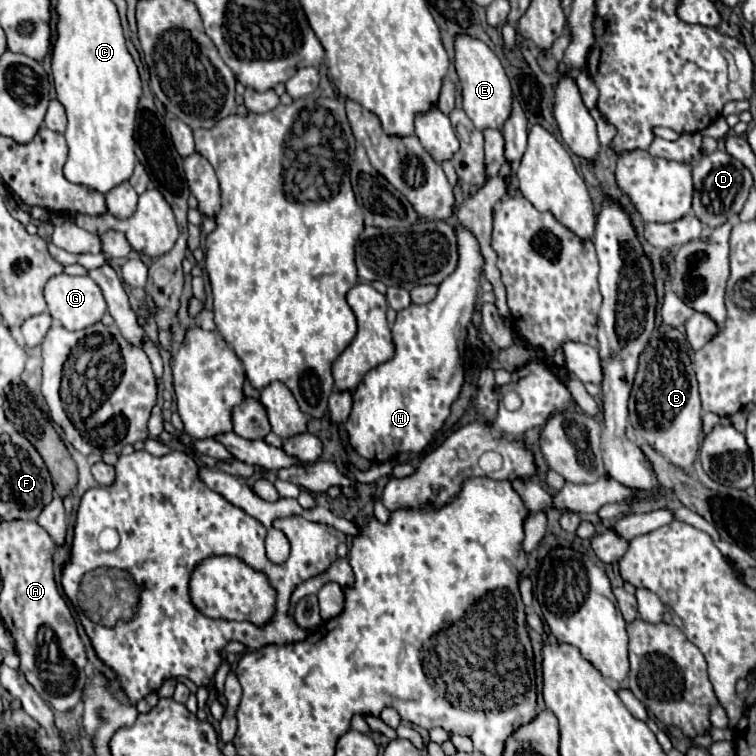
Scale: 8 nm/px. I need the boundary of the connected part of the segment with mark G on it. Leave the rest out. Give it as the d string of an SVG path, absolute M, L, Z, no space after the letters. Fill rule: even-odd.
M58 274L48 280L48 284L44 288L44 298L48 302L50 316L54 320L58 320L66 330L84 330L84 328L96 324L106 312L106 302L104 302L102 290L90 276Z

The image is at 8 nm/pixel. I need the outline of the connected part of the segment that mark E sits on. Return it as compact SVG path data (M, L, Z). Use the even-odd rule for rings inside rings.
M456 34L454 50L456 50L454 64L464 96L464 112L478 130L504 128L504 122L512 112L512 88L500 58L490 50L486 42L478 38L468 38L468 34Z

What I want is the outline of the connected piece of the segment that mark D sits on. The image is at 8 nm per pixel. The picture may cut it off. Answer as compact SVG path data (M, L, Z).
M716 150L714 154L702 156L700 162L694 166L694 200L692 200L692 212L700 222L704 222L706 228L722 226L724 222L730 222L738 216L742 210L748 192L752 186L752 174L744 168L744 164L736 158L732 158L728 152Z

